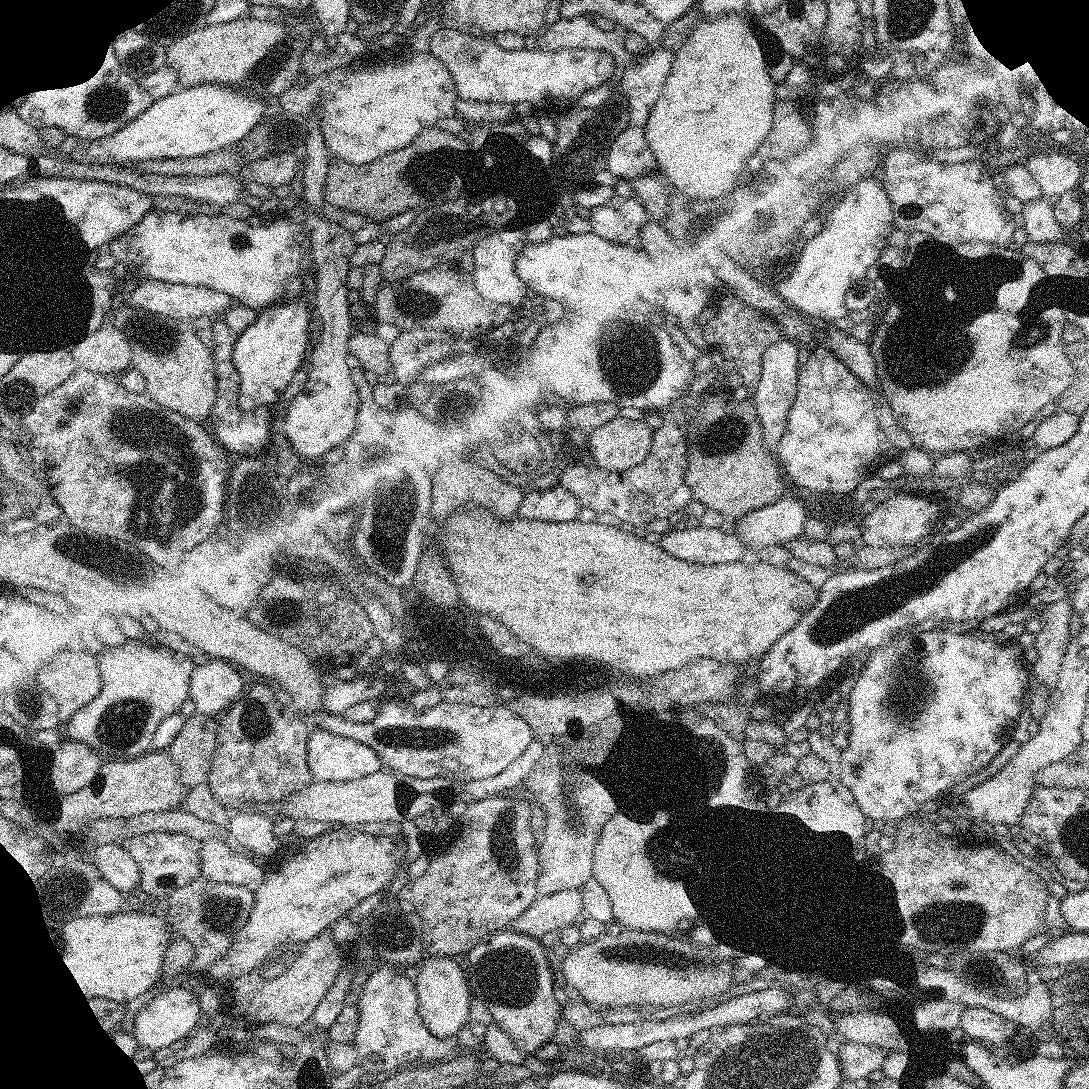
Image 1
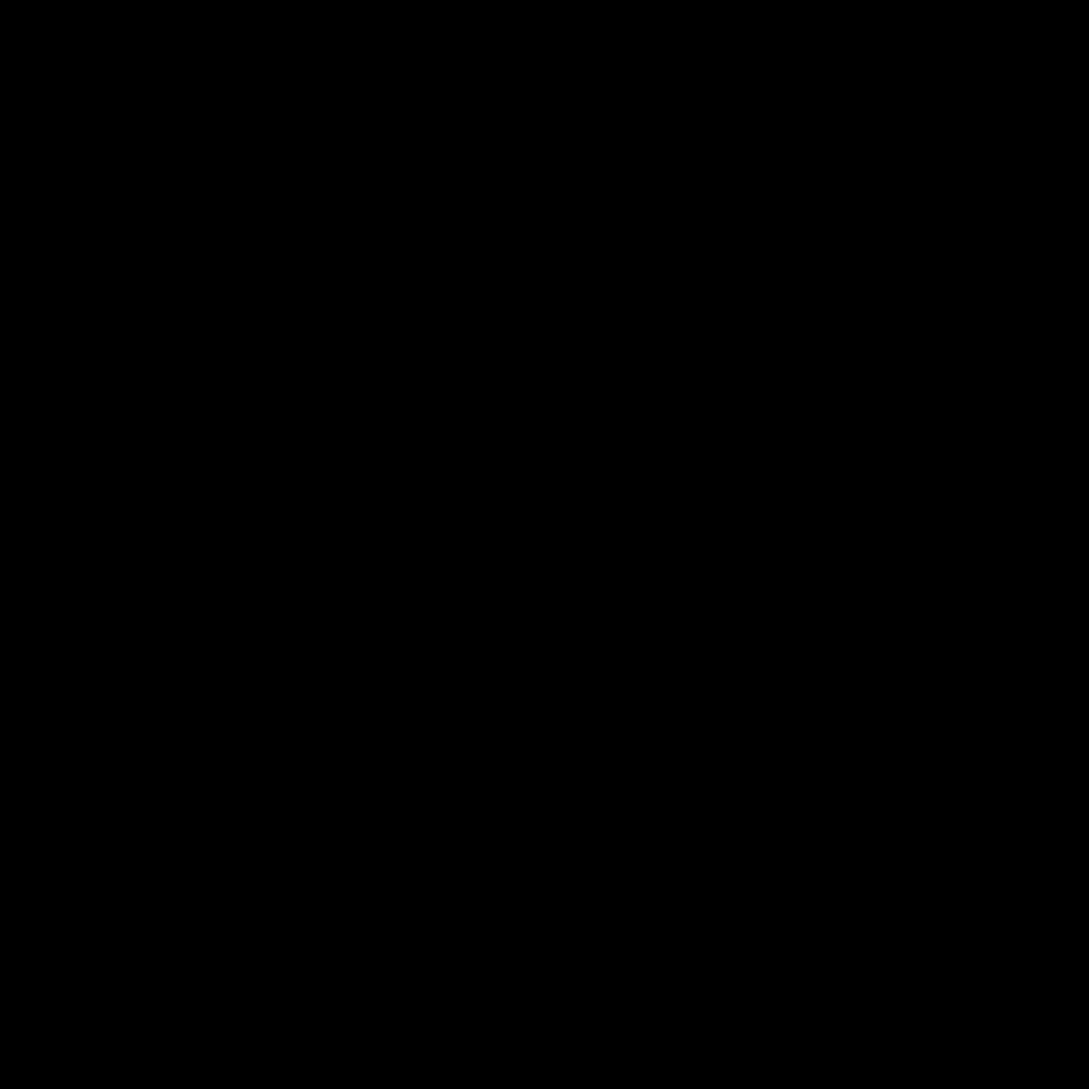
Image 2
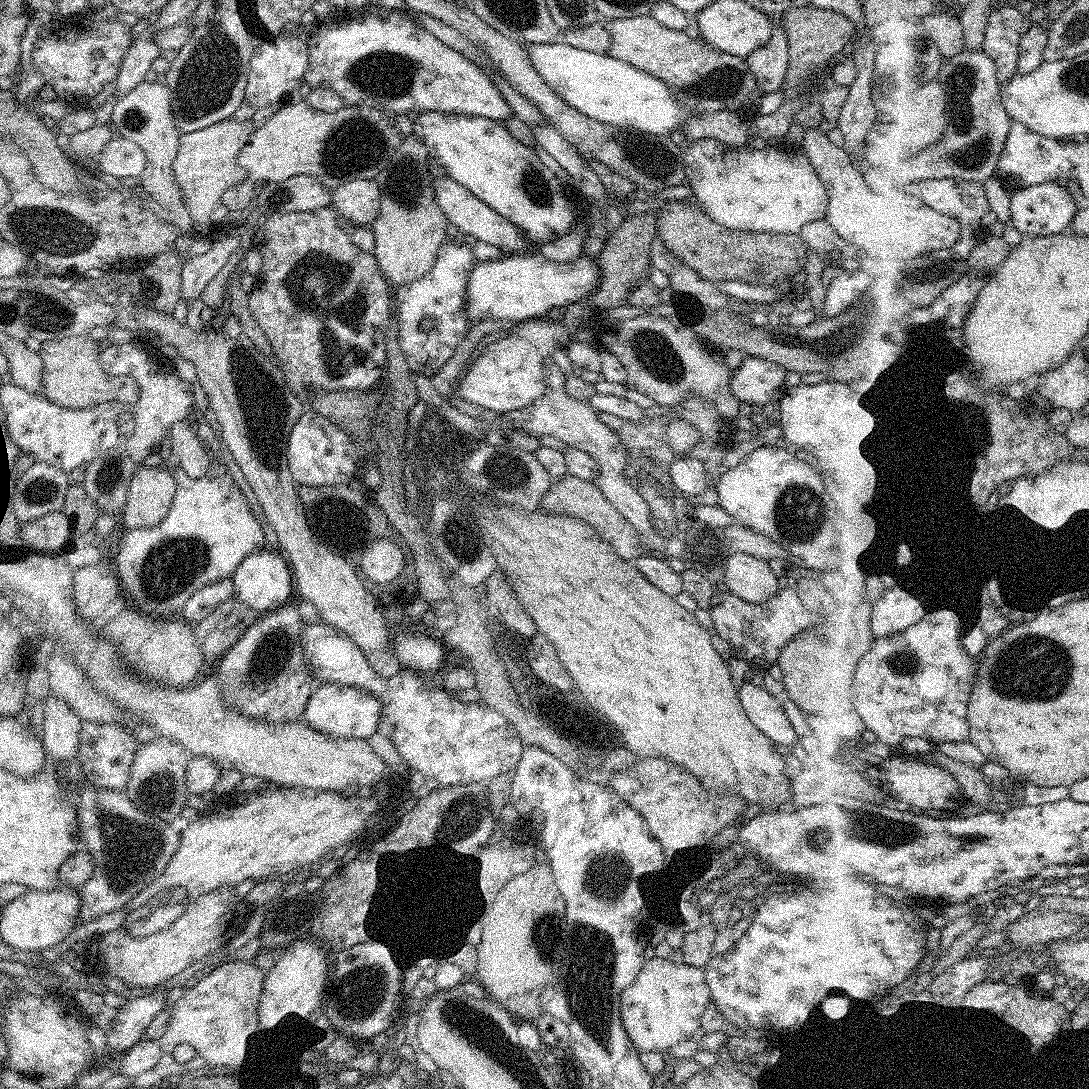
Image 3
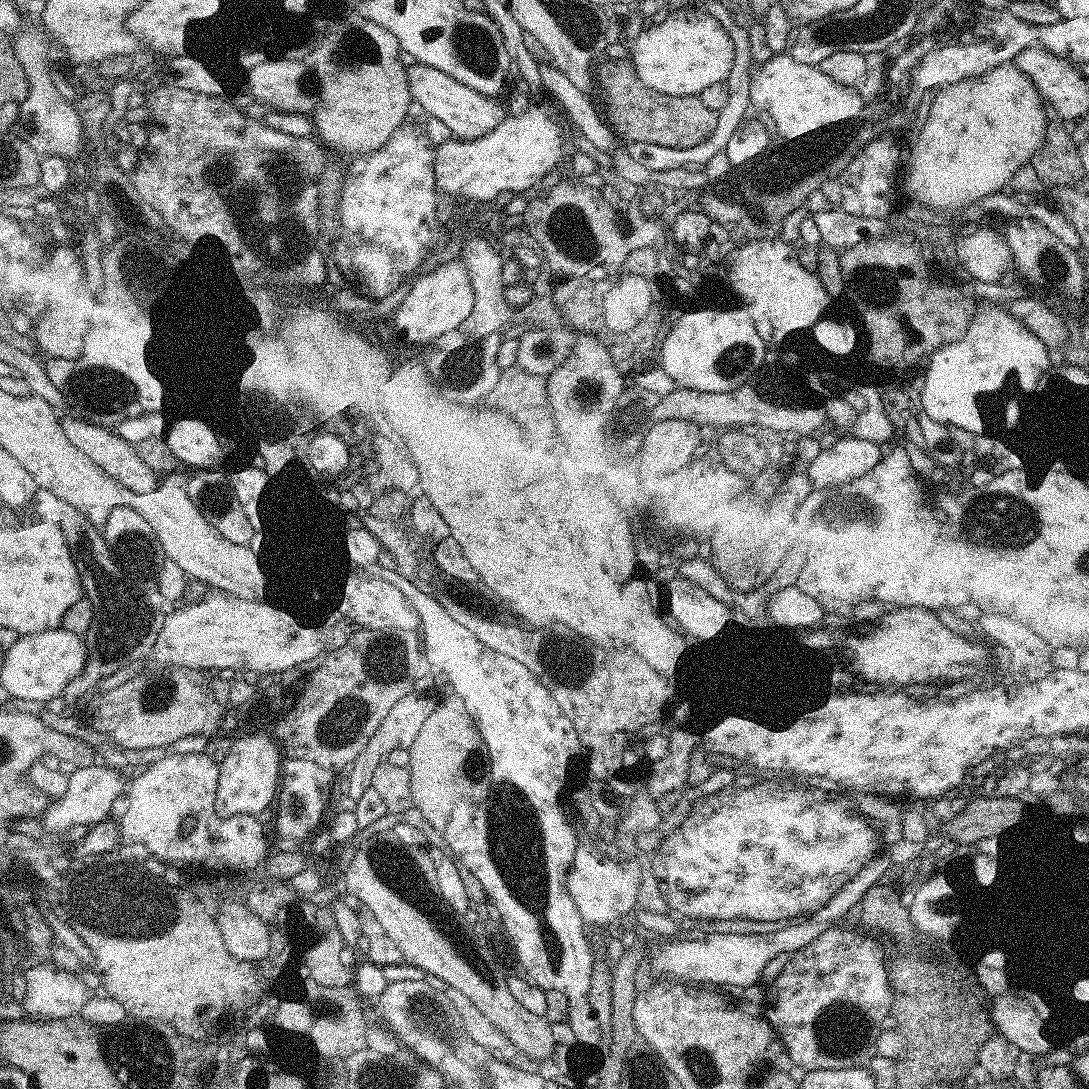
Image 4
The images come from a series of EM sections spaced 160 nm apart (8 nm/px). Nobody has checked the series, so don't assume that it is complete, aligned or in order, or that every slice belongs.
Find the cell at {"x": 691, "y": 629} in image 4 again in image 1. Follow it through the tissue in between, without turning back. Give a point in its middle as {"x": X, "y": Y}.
{"x": 700, "y": 546}

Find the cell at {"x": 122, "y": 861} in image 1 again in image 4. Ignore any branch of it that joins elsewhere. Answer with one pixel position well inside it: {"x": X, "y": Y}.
{"x": 16, "y": 485}

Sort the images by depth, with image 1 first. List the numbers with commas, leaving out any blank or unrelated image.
1, 3, 4

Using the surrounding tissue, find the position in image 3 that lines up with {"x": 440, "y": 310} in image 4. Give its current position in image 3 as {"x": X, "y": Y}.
{"x": 504, "y": 392}

